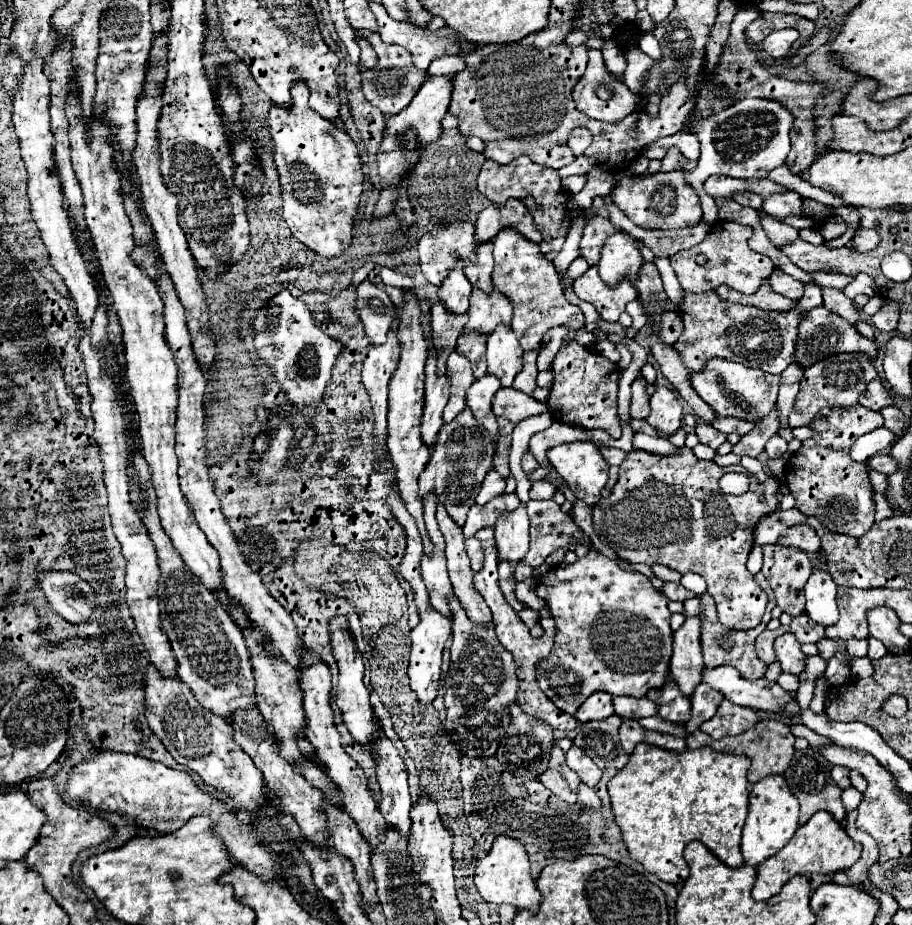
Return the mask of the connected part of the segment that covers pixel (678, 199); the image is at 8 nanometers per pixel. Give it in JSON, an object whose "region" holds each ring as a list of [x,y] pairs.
{"region":[[[684,170],[654,172],[644,176],[622,176],[616,182],[610,198],[640,228],[676,230],[694,226],[702,220],[702,206],[700,206],[700,196],[692,186],[688,186],[684,176],[686,176]]]}

